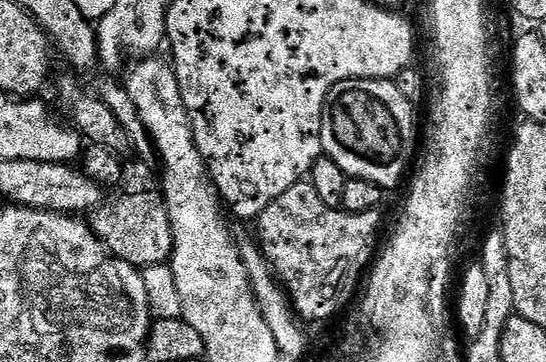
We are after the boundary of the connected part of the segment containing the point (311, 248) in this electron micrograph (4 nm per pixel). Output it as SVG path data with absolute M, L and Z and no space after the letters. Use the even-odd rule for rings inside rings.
M309 180L287 188L279 200L271 200L263 208L255 220L261 233L260 245L302 319L325 322L352 300L374 257L373 234L381 230L381 213L375 209L352 214L350 210L328 206Z

